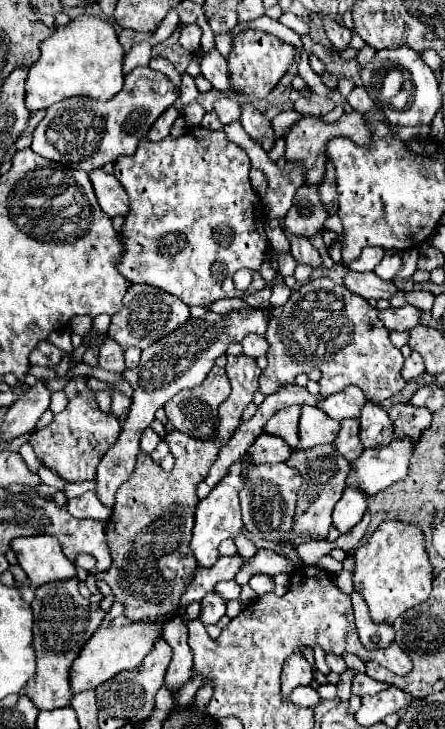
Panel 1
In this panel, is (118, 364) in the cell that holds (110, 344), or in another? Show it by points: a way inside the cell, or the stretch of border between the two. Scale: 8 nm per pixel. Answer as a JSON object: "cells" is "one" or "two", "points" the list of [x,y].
{"cells":"one","points":[[117,354]]}

